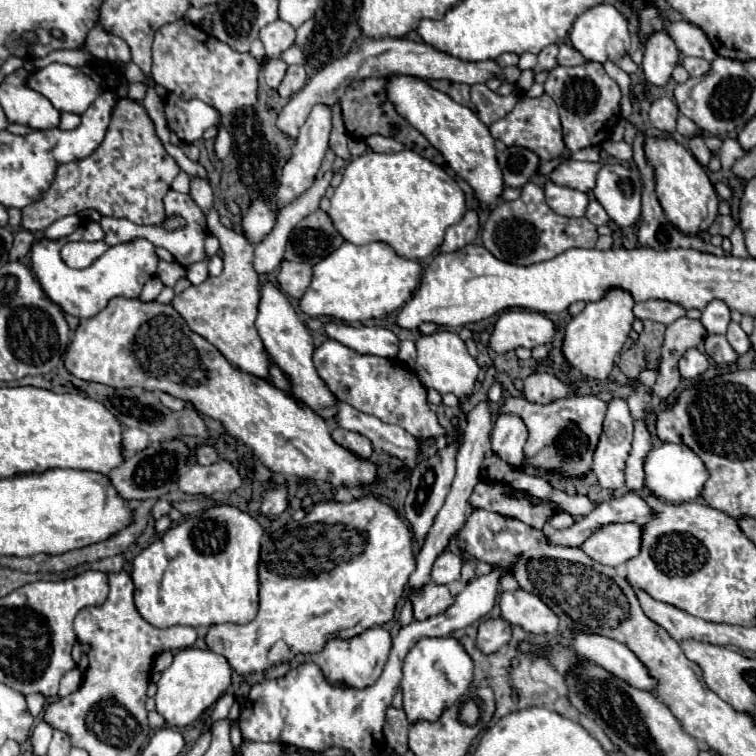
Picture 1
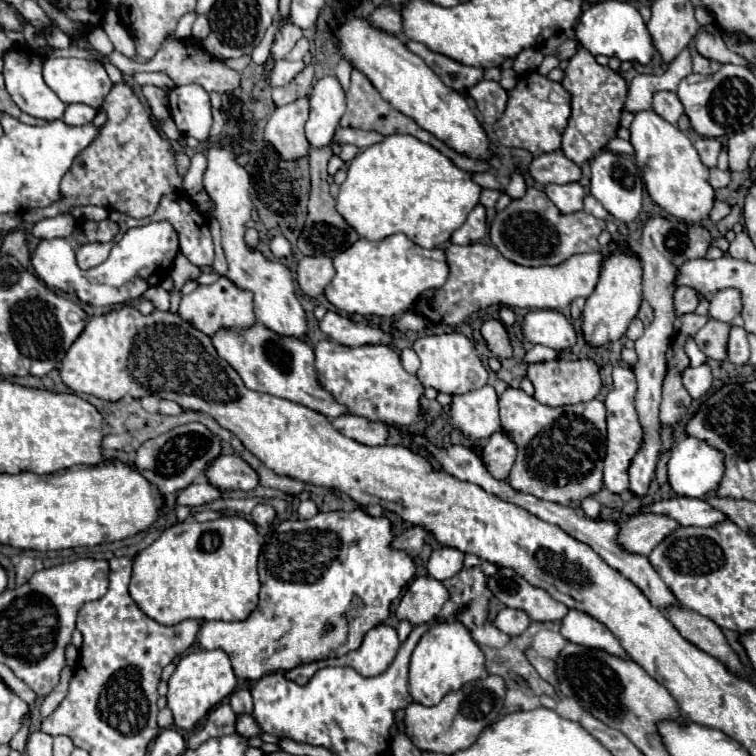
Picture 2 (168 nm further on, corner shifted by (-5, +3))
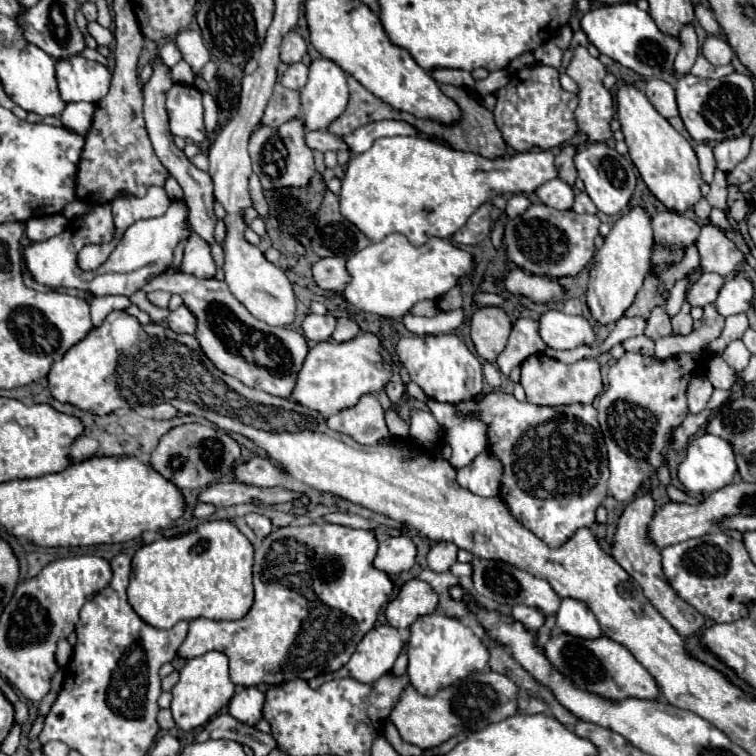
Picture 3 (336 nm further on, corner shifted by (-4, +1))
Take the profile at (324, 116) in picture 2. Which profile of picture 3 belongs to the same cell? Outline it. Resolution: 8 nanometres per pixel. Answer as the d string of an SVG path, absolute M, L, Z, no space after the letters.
M315 59L309 65L309 81L301 91L301 117L309 131L325 129L347 107L347 75L331 59Z

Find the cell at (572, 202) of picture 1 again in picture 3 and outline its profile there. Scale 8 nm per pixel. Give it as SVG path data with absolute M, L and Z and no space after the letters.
M551 179L535 189L535 195L543 205L549 205L553 209L571 209L573 205L573 189L563 183L561 179Z

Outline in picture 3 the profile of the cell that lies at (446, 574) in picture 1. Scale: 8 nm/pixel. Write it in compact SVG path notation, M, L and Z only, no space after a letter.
M447 541L433 543L433 547L431 547L429 555L427 555L429 569L433 569L437 573L447 571L455 561L457 561L457 545L447 543Z

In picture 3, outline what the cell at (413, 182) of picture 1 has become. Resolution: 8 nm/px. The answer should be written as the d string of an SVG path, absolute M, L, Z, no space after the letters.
M381 137L373 147L361 155L349 159L339 203L341 213L353 221L371 241L381 241L389 233L403 233L411 245L419 247L427 243L429 237L449 239L457 229L465 225L469 215L483 203L497 195L517 195L531 193L539 185L557 177L553 151L523 151L513 157L487 159L477 153L465 153L451 149L445 143L421 139L421 137Z

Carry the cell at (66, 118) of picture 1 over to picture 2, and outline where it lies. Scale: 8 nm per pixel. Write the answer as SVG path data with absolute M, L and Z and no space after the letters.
M76 103L76 105L66 107L62 121L66 125L86 125L94 119L94 115L96 115L96 109L88 107L88 105L82 105L82 103Z

